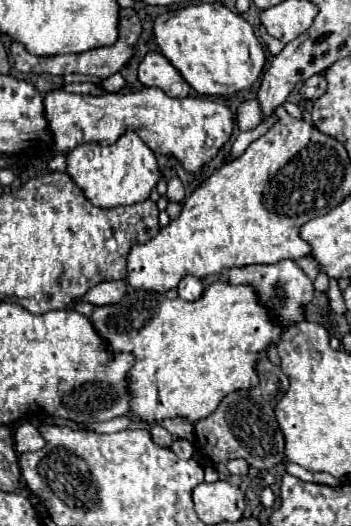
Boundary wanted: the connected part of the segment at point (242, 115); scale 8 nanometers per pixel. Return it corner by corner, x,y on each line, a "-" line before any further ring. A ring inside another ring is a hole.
249,99
249,101
239,105
239,109
237,109
237,125
239,125
241,131
255,129
261,123
261,119
263,119
263,115
261,115
257,99

